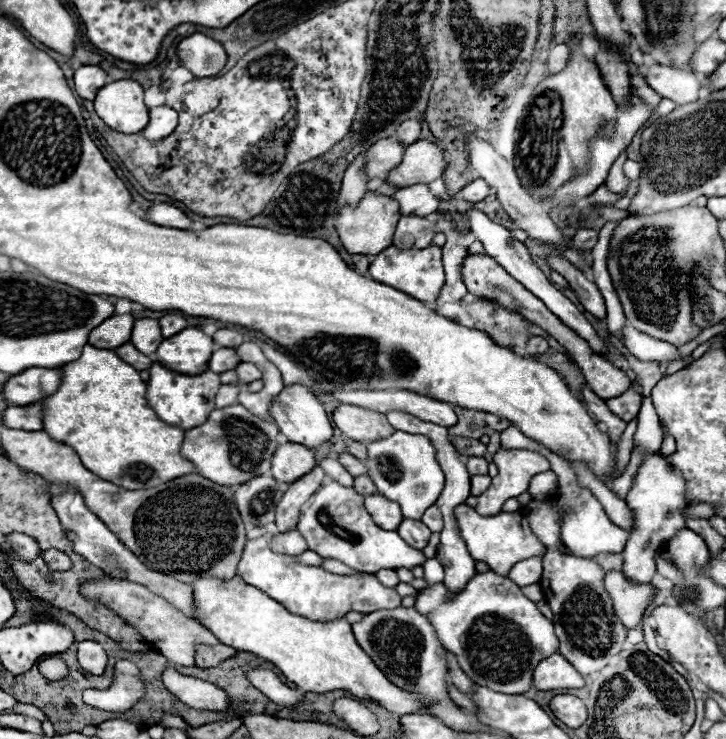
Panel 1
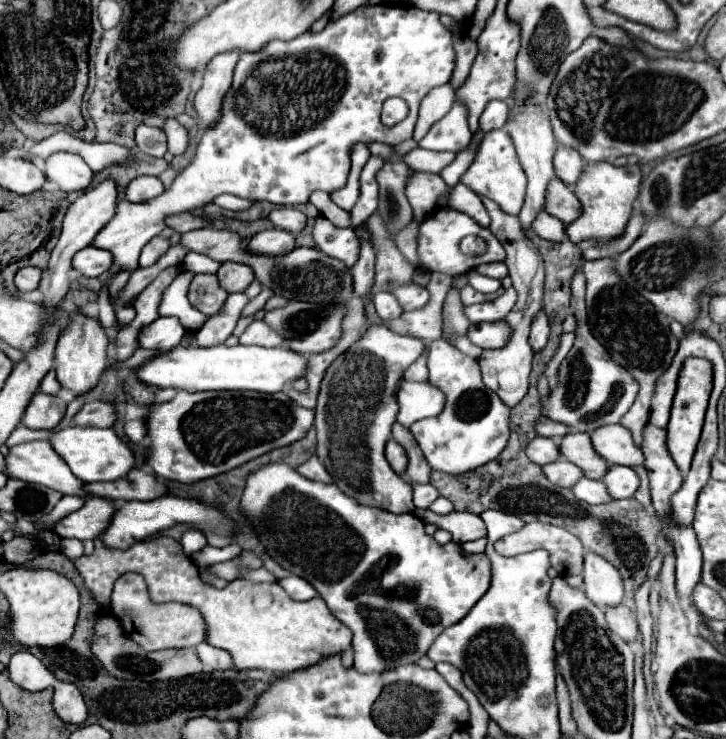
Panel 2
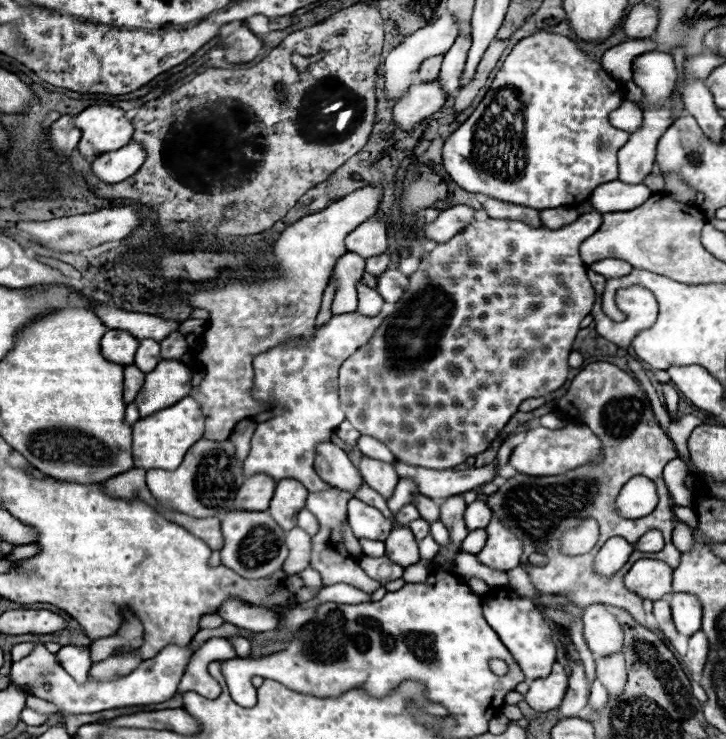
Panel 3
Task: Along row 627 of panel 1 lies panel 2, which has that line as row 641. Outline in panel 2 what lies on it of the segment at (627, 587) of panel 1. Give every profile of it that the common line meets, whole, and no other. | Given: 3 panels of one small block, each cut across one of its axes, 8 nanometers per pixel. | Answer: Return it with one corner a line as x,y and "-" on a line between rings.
622,604
614,606
614,608
608,608
606,610
606,622
612,628
612,632
616,632
624,642
632,644
636,640
638,626
636,626
636,620
632,618
630,608
626,608

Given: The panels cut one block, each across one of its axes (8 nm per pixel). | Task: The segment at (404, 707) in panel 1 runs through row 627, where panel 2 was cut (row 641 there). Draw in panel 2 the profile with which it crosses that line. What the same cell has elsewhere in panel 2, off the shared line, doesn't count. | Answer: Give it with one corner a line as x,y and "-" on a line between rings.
170,536
140,540
126,550
108,548
96,538
94,552
72,562
102,610
108,610
112,586
126,572
144,576
152,602
180,602
196,608
206,624
206,642
228,650
234,660
234,668
238,670
264,668
274,672
290,672
312,666
324,656
344,652
352,642
350,628
328,612
320,596
306,602
296,602
280,588
278,582
252,584
234,580
224,590
204,584
198,576
196,564
184,554
180,542

